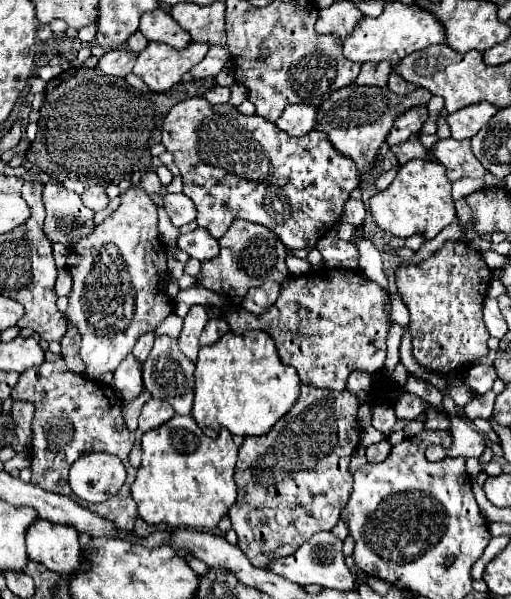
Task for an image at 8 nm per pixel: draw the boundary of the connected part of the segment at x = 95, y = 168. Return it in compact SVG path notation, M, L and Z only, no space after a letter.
M71 67L59 73L55 79L47 83L45 89L45 103L41 107L39 117L39 133L31 147L25 153L25 159L37 165L41 171L49 173L57 181L63 179L77 179L85 185L107 185L119 183L131 177L135 171L147 171L151 167L151 153L149 149L161 141L161 127L163 121L173 105L185 101L189 97L203 97L207 89L213 87L213 79L191 79L189 83L177 83L175 87L155 93L155 91L135 91L125 79L121 77L107 77L97 67Z

